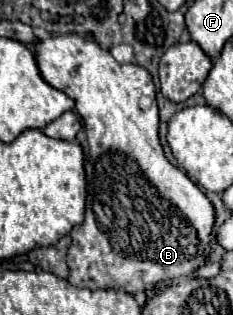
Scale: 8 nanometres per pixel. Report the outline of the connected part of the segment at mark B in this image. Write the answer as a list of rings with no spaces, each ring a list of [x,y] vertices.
[[[54,34],[54,36],[48,36],[44,40],[38,40],[34,44],[34,56],[36,56],[36,64],[38,64],[38,70],[42,74],[42,78],[62,90],[64,94],[68,94],[70,98],[74,98],[75,106],[74,113],[78,114],[78,118],[84,122],[84,128],[79,131],[76,139],[82,146],[87,146],[88,136],[88,158],[86,159],[86,182],[88,182],[88,196],[86,196],[86,216],[84,216],[84,224],[80,224],[78,228],[74,228],[70,232],[72,236],[72,248],[68,252],[68,268],[70,268],[70,278],[68,282],[78,286],[78,288],[90,288],[90,290],[98,290],[98,288],[104,288],[104,290],[110,290],[110,288],[120,288],[120,290],[126,290],[126,292],[148,292],[152,290],[158,282],[168,282],[168,280],[174,280],[182,274],[190,274],[192,270],[196,270],[200,264],[206,262],[206,256],[208,256],[208,238],[210,238],[210,230],[212,230],[212,224],[214,224],[214,208],[210,204],[210,200],[204,196],[204,192],[184,174],[180,172],[178,168],[174,168],[166,156],[164,156],[164,150],[160,146],[160,140],[158,140],[158,106],[156,106],[156,88],[154,88],[154,82],[152,82],[152,76],[148,74],[148,70],[144,70],[142,66],[138,64],[118,64],[112,54],[102,48],[96,40],[92,38],[84,38],[84,36],[78,36],[78,34]]]

